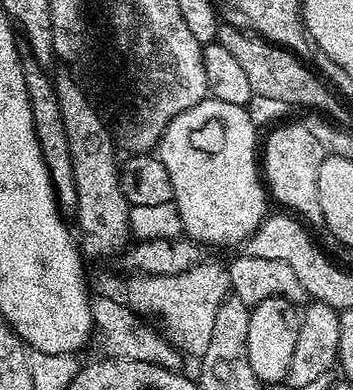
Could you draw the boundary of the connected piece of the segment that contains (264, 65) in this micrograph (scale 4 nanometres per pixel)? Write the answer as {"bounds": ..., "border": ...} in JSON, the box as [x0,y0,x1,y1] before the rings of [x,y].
{"bounds":[217,24,337,115],"border":[[[220,24],[217,44],[225,47],[225,51],[229,51],[237,59],[237,64],[244,69],[246,77],[249,78],[249,87],[256,98],[280,101],[283,105],[304,105],[305,108],[311,109],[307,111],[322,111],[331,115],[335,109],[335,101],[337,102],[336,94],[310,68],[307,70],[303,66],[306,64],[300,58],[290,49],[264,41],[254,32],[246,32],[242,33],[235,25]]]}

